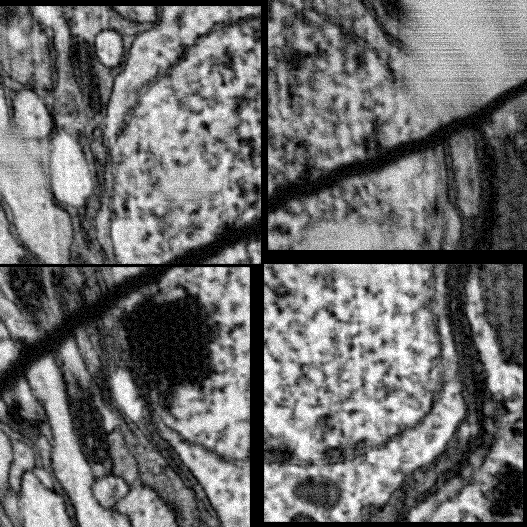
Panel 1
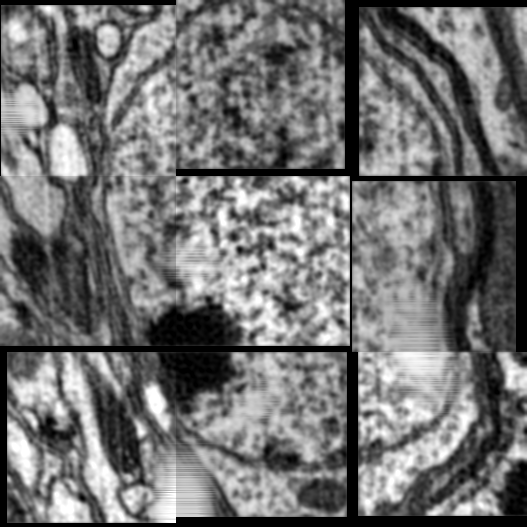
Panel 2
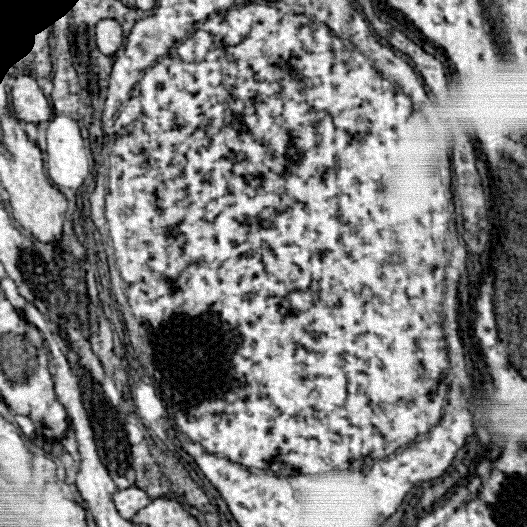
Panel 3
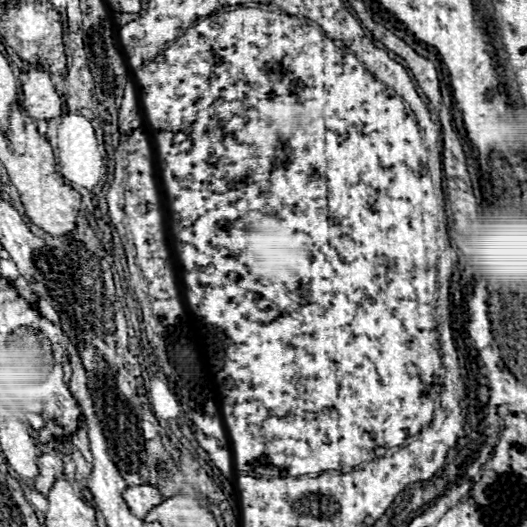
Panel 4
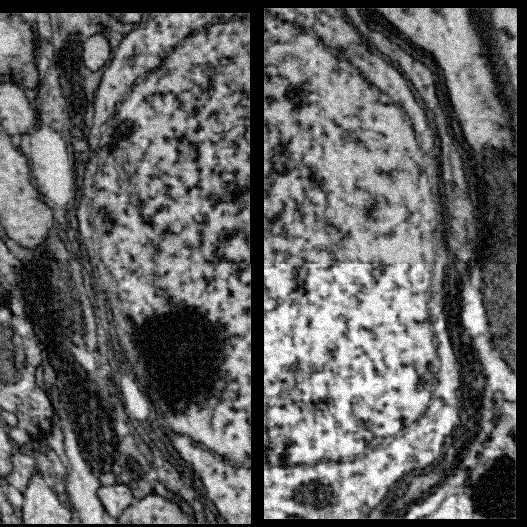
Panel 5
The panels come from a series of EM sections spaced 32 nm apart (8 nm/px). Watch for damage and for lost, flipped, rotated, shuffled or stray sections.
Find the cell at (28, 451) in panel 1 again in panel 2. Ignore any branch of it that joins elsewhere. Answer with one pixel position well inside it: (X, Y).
(52, 466)

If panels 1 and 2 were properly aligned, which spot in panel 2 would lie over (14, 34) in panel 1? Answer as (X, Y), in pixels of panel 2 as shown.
(14, 28)

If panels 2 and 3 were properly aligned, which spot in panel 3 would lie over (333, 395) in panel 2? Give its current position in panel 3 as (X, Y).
(338, 406)

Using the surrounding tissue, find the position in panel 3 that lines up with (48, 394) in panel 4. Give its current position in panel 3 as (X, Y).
(35, 397)

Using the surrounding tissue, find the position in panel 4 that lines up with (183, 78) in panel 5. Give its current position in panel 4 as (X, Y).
(184, 68)

